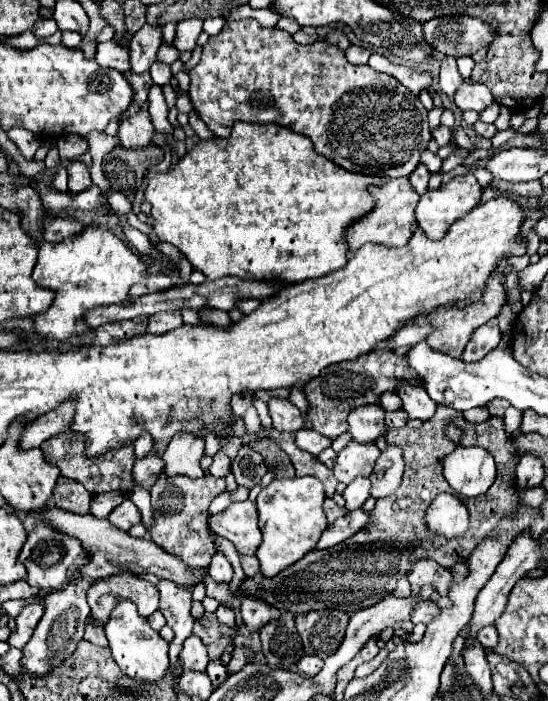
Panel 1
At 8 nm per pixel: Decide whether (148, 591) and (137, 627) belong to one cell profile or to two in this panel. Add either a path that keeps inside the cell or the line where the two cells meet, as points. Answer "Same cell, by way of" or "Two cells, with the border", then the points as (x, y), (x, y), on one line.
Two cells, with the border (103, 627), (108, 623), (116, 604), (124, 600), (133, 602), (137, 606), (140, 616), (148, 619)

